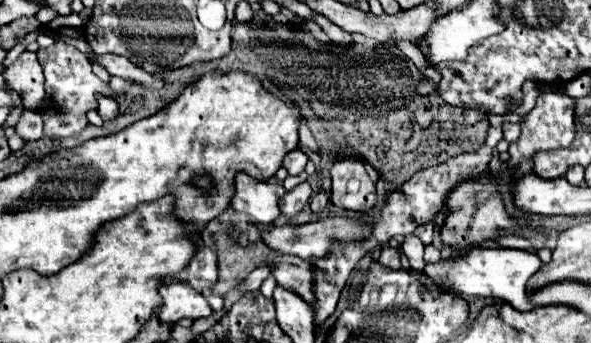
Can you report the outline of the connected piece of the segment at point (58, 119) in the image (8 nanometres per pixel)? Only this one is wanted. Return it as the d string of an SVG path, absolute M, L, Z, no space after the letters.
M55 42L49 48L41 48L37 52L39 64L43 66L45 74L45 100L37 108L43 116L45 130L43 134L47 138L67 138L79 134L83 128L87 128L87 112L97 108L97 96L109 96L113 100L119 100L125 96L125 92L113 90L107 82L99 80L91 72L91 62L87 60L85 54L81 54L75 46L67 42Z

